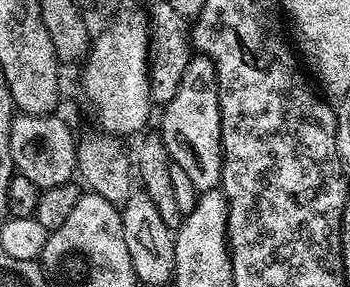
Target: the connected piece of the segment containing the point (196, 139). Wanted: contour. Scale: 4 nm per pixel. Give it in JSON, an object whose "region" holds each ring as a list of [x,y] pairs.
{"region":[[[202,53],[192,57],[182,72],[174,100],[167,102],[163,110],[158,137],[164,143],[172,165],[182,168],[182,172],[190,176],[190,184],[194,184],[196,191],[217,189],[224,163],[224,149],[216,63]]]}

